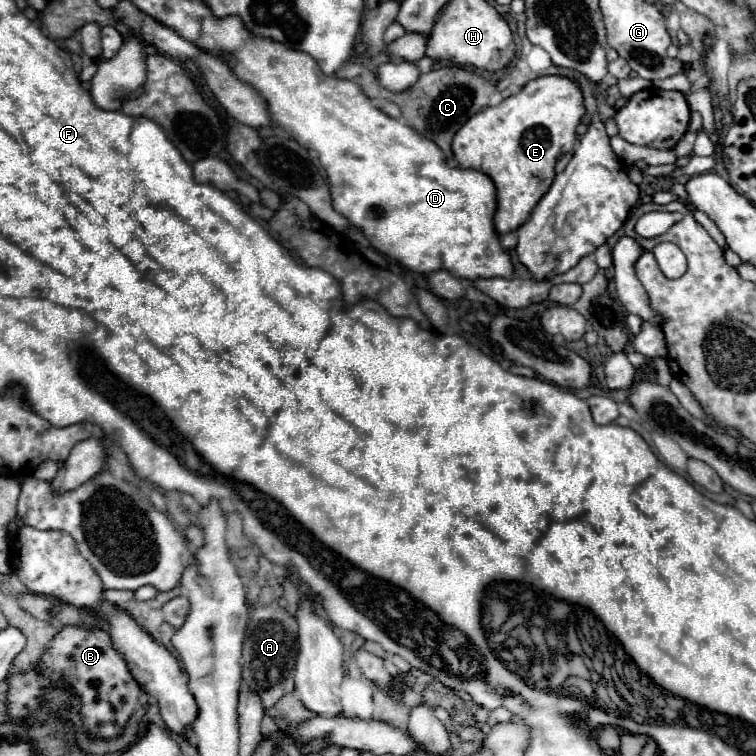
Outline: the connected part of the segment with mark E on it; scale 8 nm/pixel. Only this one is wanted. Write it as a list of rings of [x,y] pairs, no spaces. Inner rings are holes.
[[[542,76],[528,82],[520,94],[506,98],[502,104],[494,108],[484,108],[474,114],[454,136],[452,152],[458,162],[458,168],[474,168],[492,178],[496,186],[496,214],[494,228],[496,232],[508,234],[522,226],[532,214],[538,200],[548,192],[556,172],[554,166],[560,156],[568,154],[576,144],[576,126],[584,116],[582,92],[580,86],[564,76]]]

